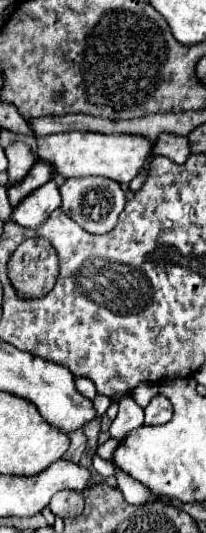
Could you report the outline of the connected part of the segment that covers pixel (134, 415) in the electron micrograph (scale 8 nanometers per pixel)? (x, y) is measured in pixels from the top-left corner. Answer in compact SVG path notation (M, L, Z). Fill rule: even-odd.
M122 397L118 401L120 411L116 415L116 419L110 425L110 435L118 441L122 441L122 437L126 437L126 433L130 433L132 429L138 429L140 425L144 425L144 411L142 407L130 397Z

